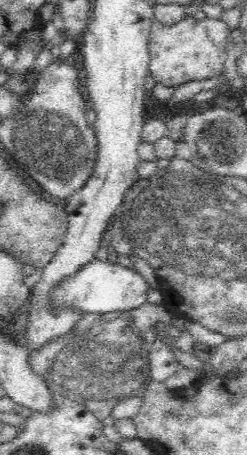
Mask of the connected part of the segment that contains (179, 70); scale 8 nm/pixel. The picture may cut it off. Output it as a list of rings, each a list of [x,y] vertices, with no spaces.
[[[183,18],[173,26],[163,26],[157,20],[151,26],[149,34],[149,72],[157,80],[157,84],[165,88],[177,88],[189,82],[203,82],[223,74],[225,68],[225,44],[231,34],[229,26],[223,20],[195,20]]]

